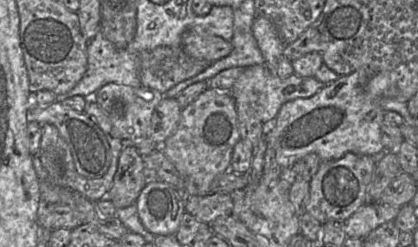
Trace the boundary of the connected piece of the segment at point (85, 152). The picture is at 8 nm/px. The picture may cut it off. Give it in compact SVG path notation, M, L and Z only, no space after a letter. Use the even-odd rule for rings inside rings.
M29 92L28 122L36 121L39 124L54 125L69 146L77 173L89 179L102 177L110 166L111 150L99 126L84 112L77 112L62 102L54 101L49 106L41 108L36 102L35 95L36 93Z

